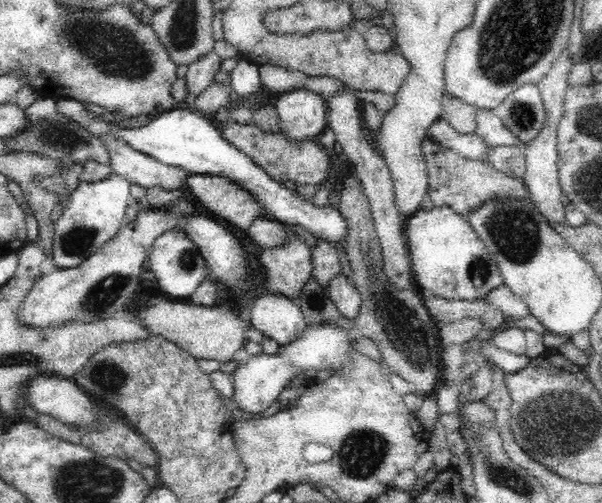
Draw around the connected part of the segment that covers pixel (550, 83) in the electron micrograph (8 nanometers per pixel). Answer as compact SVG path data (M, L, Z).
M565 47L561 57L549 69L549 73L537 83L541 93L543 93L547 119L543 123L543 131L539 131L539 135L531 143L527 143L527 151L525 151L525 155L527 155L527 175L523 179L525 187L531 193L531 201L537 205L537 211L543 213L547 217L547 221L555 221L555 223L561 223L561 225L565 225L565 211L563 211L563 203L561 203L561 197L565 193L563 193L563 187L561 187L561 181L559 181L557 131L559 131L561 117L565 113L563 105L565 105L565 95L567 95L567 89L569 89L567 79L569 79L569 69L571 67L573 67L573 59L569 59L569 47Z

